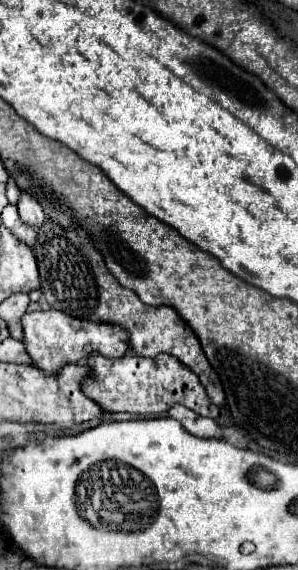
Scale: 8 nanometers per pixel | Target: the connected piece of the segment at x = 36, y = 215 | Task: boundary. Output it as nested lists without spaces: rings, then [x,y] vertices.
[[[24,191],[20,193],[20,199],[18,199],[18,211],[20,211],[22,221],[26,221],[28,225],[32,225],[36,229],[42,225],[44,217],[46,217],[38,199],[32,197],[30,193],[24,193]]]

